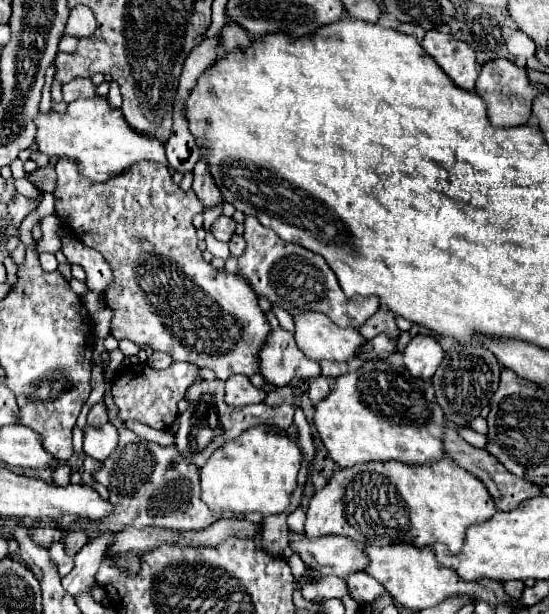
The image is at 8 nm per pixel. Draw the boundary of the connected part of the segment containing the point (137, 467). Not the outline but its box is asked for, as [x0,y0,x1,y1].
[62,384,218,597]

